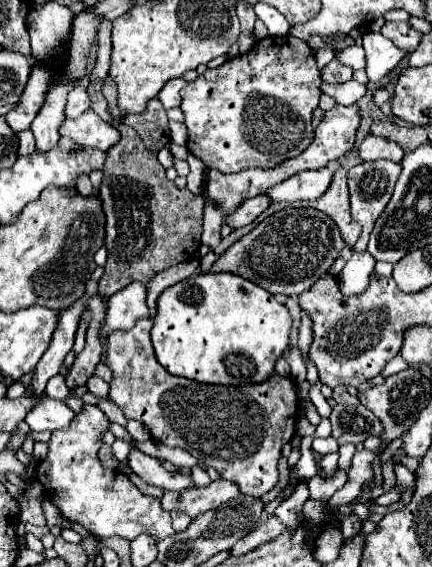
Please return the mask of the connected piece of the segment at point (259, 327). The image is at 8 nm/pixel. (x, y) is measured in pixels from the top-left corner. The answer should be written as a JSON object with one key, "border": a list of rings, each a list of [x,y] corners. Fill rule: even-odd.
{"border":[[[195,273],[187,279],[183,279],[181,283],[165,289],[161,293],[161,297],[157,299],[157,313],[153,317],[153,329],[151,329],[151,341],[153,341],[153,349],[155,349],[155,357],[157,361],[171,373],[171,375],[181,375],[187,379],[195,379],[199,383],[213,383],[213,385],[247,385],[247,383],[263,383],[265,379],[269,379],[275,373],[275,361],[281,357],[281,353],[285,351],[285,347],[289,345],[289,329],[291,329],[291,317],[287,313],[287,307],[277,303],[273,299],[273,295],[265,289],[261,289],[259,285],[233,275],[233,273]]]}

